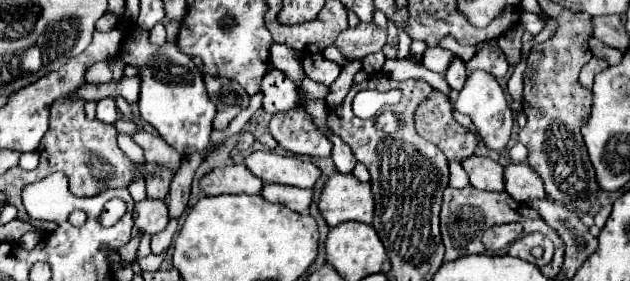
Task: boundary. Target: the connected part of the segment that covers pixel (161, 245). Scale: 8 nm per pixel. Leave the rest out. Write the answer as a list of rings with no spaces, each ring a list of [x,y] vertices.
[[[171,219],[169,225],[151,239],[151,251],[153,251],[153,255],[161,255],[161,253],[167,251],[169,243],[171,243],[171,239],[175,235],[175,231],[177,231],[177,219]]]

